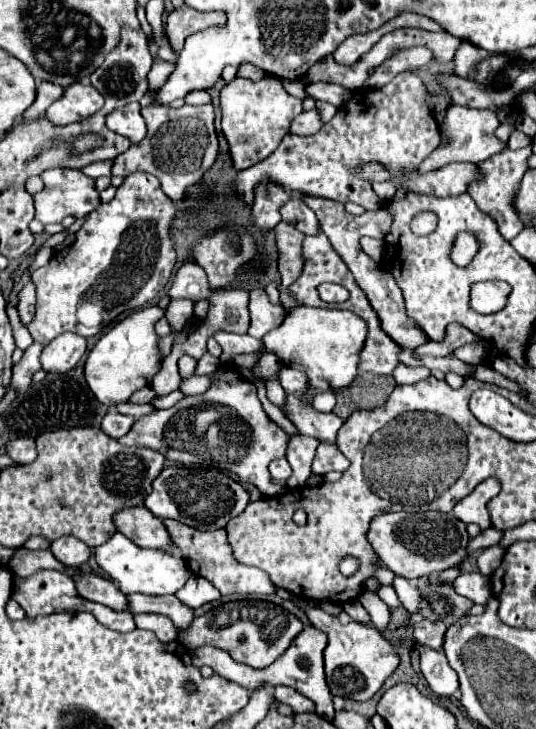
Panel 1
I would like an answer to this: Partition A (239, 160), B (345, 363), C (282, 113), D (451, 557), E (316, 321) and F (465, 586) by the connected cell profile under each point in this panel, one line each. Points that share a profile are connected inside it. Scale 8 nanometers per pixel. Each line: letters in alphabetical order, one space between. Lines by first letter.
A C
B E
D
F

